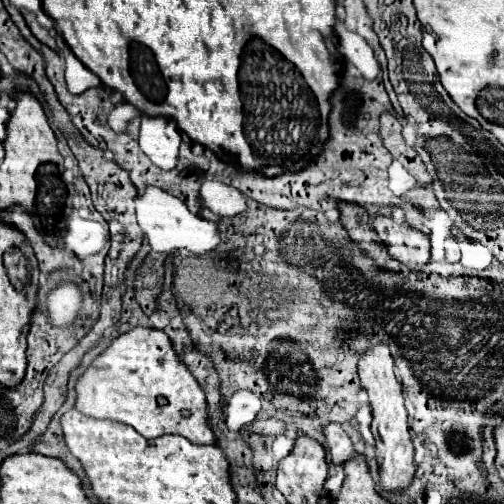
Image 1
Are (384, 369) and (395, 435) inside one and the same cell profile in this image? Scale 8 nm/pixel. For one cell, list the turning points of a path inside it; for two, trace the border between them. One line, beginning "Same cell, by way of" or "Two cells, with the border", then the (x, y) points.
Same cell, by way of (380, 377)

